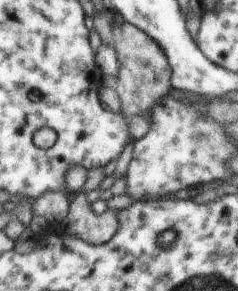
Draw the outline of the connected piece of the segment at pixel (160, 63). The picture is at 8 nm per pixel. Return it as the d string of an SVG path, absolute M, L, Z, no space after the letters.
M130 23L122 25L122 33L116 39L115 48L120 55L118 85L115 90L122 103L119 113L122 113L123 117L132 118L154 109L154 105L160 103L160 99L164 99L172 89L170 85L172 69L164 51L152 37Z

